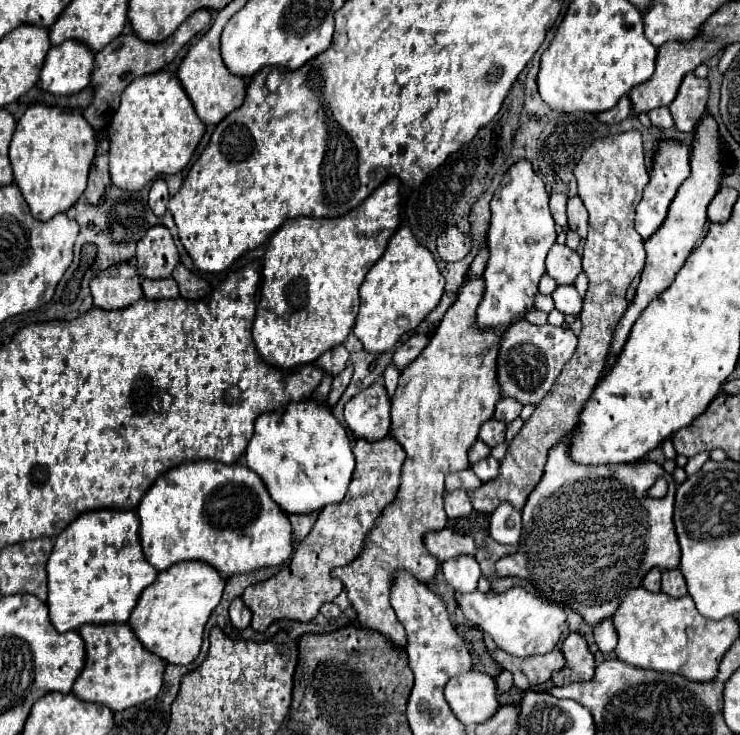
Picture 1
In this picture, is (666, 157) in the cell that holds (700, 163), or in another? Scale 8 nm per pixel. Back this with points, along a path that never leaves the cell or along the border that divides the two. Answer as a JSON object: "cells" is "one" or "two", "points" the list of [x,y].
{"cells":"two","points":[[652,236],[665,220],[679,187],[683,185],[691,174],[690,148]]}

